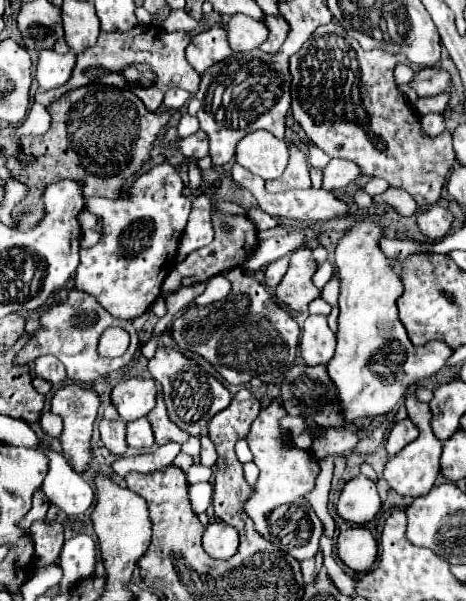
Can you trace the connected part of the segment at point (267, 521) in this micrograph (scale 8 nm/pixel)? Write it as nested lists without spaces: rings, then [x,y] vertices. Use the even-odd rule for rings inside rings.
[[[276,400],[268,402],[260,410],[246,436],[246,442],[254,454],[254,464],[260,468],[260,478],[254,486],[252,496],[244,502],[244,512],[252,518],[256,532],[262,538],[302,562],[318,552],[318,540],[324,532],[320,518],[304,498],[314,488],[320,468],[316,456],[296,448],[290,440],[286,440],[284,430],[280,428],[282,416],[286,416],[284,406]]]

